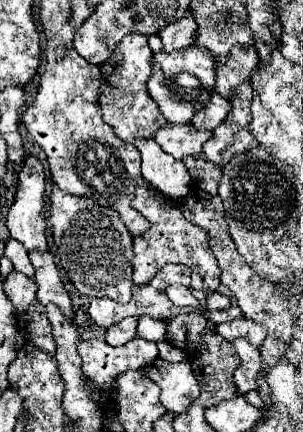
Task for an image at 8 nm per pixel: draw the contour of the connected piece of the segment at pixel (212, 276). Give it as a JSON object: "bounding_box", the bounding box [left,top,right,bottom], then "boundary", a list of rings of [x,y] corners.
{"bounding_box":[131,177,221,291],"boundary":[[[139,177],[137,179],[137,189],[135,189],[135,199],[131,201],[131,207],[135,207],[135,211],[139,211],[151,225],[149,231],[145,231],[139,237],[133,237],[133,253],[135,253],[135,257],[133,257],[133,283],[137,283],[137,285],[149,283],[153,279],[153,275],[163,265],[178,262],[178,264],[192,267],[194,272],[200,268],[200,279],[192,280],[193,288],[216,291],[220,285],[221,270],[217,267],[215,255],[209,249],[207,233],[201,227],[191,225],[183,217],[179,207],[175,203],[171,203],[173,199],[169,199],[167,195],[159,195],[161,191],[155,189],[155,187],[149,189],[149,185],[151,183],[147,183],[143,177]]]}

